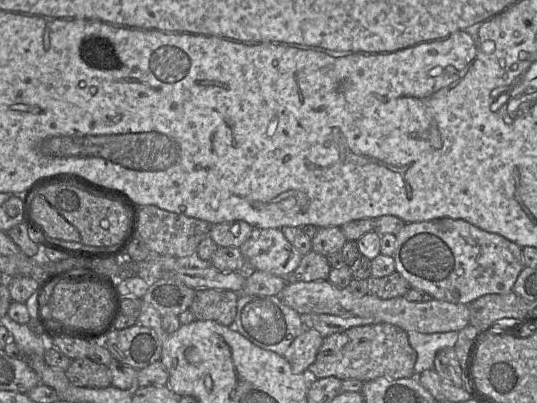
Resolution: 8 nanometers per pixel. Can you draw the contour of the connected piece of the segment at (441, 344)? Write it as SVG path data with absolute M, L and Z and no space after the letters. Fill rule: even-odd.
M416 331L406 332L411 347L417 353L414 365L415 375L433 369L434 358L438 351L445 348L454 348L458 332L449 331L441 333L424 334Z

